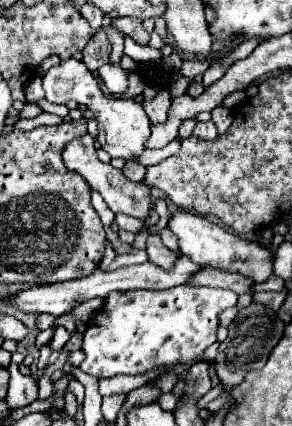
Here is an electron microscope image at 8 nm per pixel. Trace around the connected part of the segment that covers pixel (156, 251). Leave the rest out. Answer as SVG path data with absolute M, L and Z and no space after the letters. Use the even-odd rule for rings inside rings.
M157 234L147 238L147 254L149 254L149 262L153 262L161 268L171 268L171 264L175 264L175 256L181 256L179 250L177 252L169 250Z

